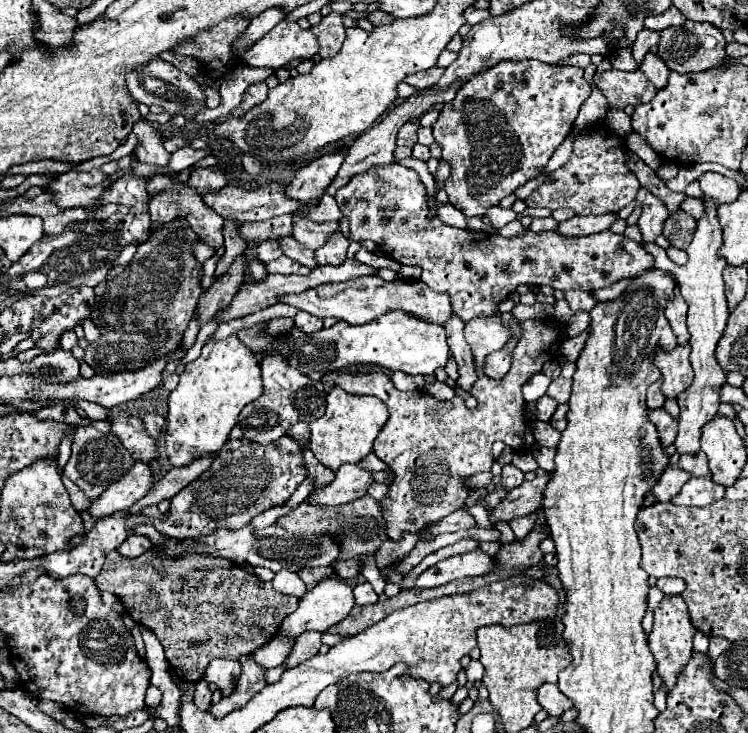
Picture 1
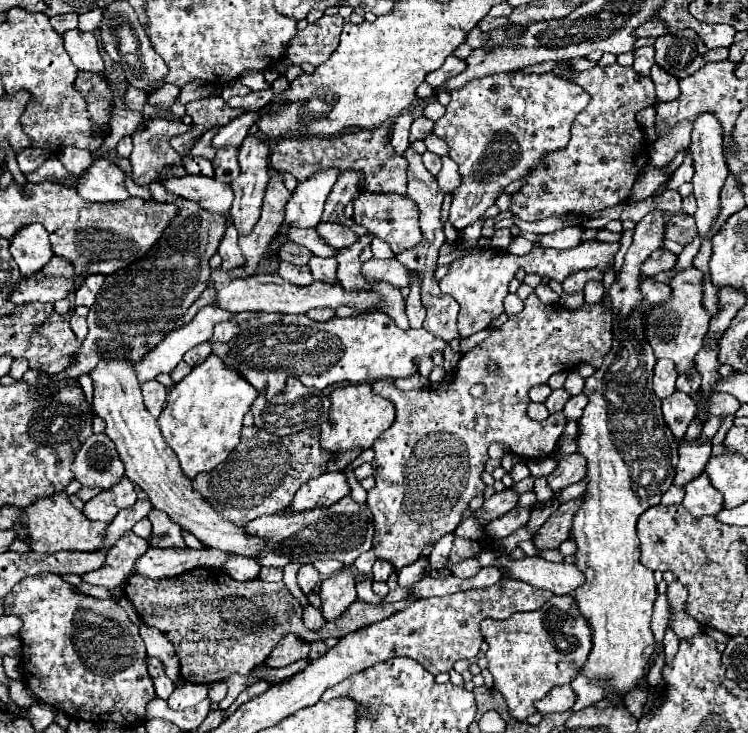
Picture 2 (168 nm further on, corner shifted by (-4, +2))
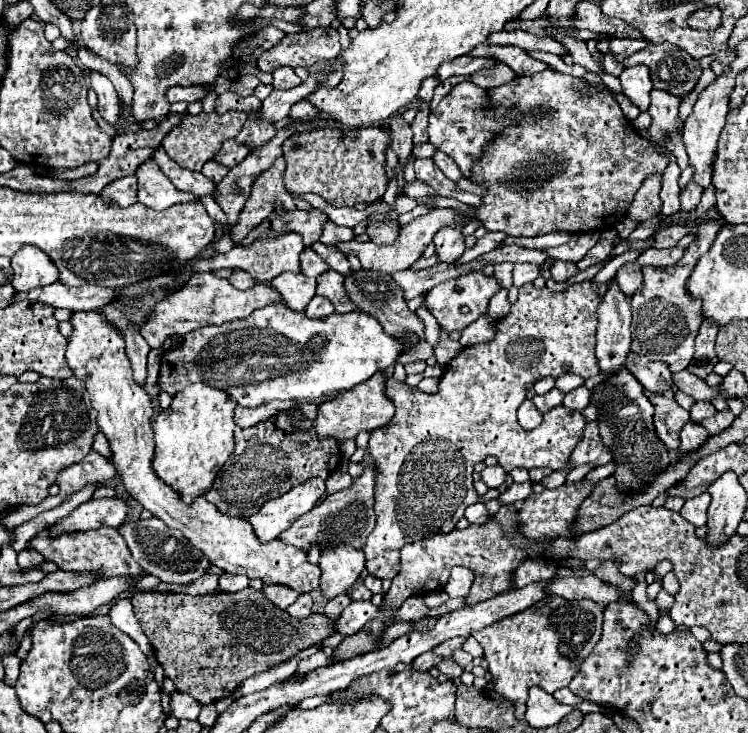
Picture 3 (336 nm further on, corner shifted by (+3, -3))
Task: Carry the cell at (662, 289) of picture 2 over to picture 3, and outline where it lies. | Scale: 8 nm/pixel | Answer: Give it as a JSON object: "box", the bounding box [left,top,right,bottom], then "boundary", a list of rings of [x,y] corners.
{"box":[614,262,642,296],"boundary":[[[628,262],[628,264],[620,266],[616,270],[614,278],[616,278],[616,284],[620,286],[620,290],[628,296],[632,296],[642,286],[642,274],[640,274],[640,266],[636,262]]]}

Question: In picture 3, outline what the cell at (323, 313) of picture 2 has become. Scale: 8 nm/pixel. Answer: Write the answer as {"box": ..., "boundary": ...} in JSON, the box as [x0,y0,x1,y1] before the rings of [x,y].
{"box":[306,296,334,318],"boundary":[[[314,296],[312,302],[310,302],[308,308],[306,308],[306,314],[308,314],[310,318],[326,318],[326,316],[332,314],[332,312],[334,312],[334,306],[332,306],[332,302],[330,302],[328,298],[324,298],[324,296]]]}

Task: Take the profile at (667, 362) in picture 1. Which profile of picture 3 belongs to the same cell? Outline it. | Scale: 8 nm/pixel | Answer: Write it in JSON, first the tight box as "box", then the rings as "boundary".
{"box":[632,218,720,372],"boundary":[[[708,218],[698,226],[698,236],[696,242],[692,242],[686,248],[686,254],[682,256],[680,262],[674,266],[644,266],[644,284],[642,288],[632,296],[632,352],[644,354],[646,358],[666,362],[670,372],[680,372],[684,370],[692,356],[694,356],[694,338],[700,330],[702,318],[700,318],[700,306],[698,302],[692,302],[688,294],[684,294],[686,280],[690,278],[696,262],[700,260],[702,254],[708,252],[712,246],[716,234],[720,232],[720,222],[708,222]]]}

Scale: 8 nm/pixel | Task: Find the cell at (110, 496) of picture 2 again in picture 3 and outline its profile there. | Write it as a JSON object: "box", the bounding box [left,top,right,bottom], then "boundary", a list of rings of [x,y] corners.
{"box":[48,498,128,538],"boundary":[[[92,498],[72,510],[66,518],[58,520],[56,524],[48,526],[48,536],[56,538],[66,532],[80,532],[80,530],[96,530],[102,526],[118,528],[126,518],[128,506],[118,498]]]}

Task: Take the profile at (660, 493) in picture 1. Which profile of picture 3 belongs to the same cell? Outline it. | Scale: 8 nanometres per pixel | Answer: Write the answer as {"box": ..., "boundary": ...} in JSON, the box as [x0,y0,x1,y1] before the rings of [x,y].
{"box":[678,420,710,454],"boundary":[[[688,420],[688,424],[684,426],[684,430],[680,432],[682,446],[680,446],[678,454],[686,454],[686,452],[696,450],[696,446],[704,444],[704,442],[708,440],[708,436],[710,436],[710,434],[708,434],[708,430],[706,430],[702,424],[698,424],[698,422],[694,422],[694,420]]]}

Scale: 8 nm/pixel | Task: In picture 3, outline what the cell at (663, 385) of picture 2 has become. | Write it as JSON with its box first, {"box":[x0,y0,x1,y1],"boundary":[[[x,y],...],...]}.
{"box":[626,352,672,392],"boundary":[[[630,352],[626,358],[626,368],[650,392],[664,392],[672,386],[672,372],[668,370],[668,366],[664,366],[664,362],[654,362]]]}

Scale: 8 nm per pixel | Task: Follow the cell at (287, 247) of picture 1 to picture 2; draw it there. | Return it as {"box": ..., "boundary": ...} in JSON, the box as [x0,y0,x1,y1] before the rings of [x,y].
{"box":[309,255,337,281],"boundary":[[[311,255],[309,259],[309,269],[313,273],[313,277],[317,281],[337,281],[335,277],[335,257],[317,257],[317,255]]]}

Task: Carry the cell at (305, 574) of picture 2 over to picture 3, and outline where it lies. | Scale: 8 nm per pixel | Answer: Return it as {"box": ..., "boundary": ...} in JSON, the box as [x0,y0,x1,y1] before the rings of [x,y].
{"box":[264,586,300,608],"boundary":[[[264,586],[264,594],[278,608],[288,608],[300,596],[296,590],[284,590],[284,586]]]}

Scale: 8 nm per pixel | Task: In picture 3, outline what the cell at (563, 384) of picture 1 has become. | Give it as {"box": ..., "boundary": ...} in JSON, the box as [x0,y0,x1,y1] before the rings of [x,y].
{"box":[556,374,584,392],"boundary":[[[564,374],[564,376],[556,378],[556,388],[562,390],[562,392],[574,390],[576,386],[582,386],[582,384],[584,384],[584,378],[582,376],[576,376],[576,374]]]}

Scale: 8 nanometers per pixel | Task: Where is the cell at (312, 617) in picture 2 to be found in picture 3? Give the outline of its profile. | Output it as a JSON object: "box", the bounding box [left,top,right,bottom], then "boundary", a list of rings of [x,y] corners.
{"box":[286,594,312,620],"boundary":[[[300,594],[296,598],[294,604],[290,604],[286,608],[286,612],[292,616],[292,618],[298,618],[298,620],[304,620],[312,614],[312,596],[310,594]]]}

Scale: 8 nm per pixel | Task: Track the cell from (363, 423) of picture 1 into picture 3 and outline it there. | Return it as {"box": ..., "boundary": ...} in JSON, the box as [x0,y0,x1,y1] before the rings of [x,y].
{"box":[314,372,394,442],"boundary":[[[376,372],[368,382],[362,382],[360,386],[354,386],[352,390],[340,392],[334,398],[320,402],[318,416],[314,420],[314,428],[316,428],[318,436],[322,436],[322,438],[332,436],[338,442],[344,442],[344,440],[356,438],[360,430],[376,430],[378,426],[384,426],[386,422],[390,422],[392,416],[394,416],[394,404],[386,396],[384,376],[382,376],[382,372]]]}

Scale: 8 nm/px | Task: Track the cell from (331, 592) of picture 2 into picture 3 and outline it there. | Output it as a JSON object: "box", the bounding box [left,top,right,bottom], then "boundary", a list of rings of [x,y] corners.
{"box":[318,544,366,598],"boundary":[[[348,544],[340,546],[326,546],[318,560],[322,570],[320,590],[326,598],[334,598],[342,592],[348,592],[364,570],[366,556],[364,550],[356,550]]]}

